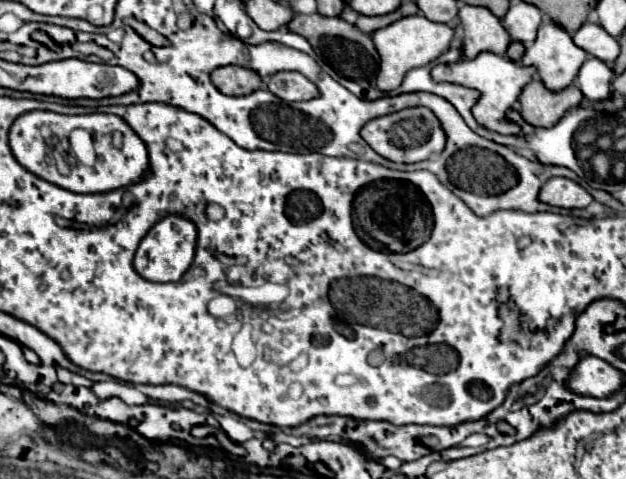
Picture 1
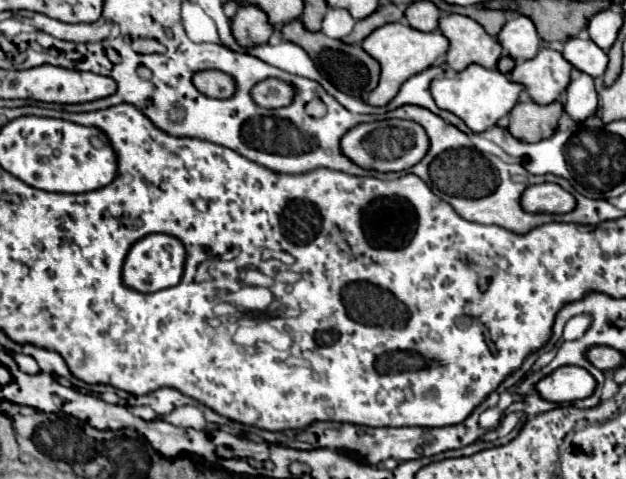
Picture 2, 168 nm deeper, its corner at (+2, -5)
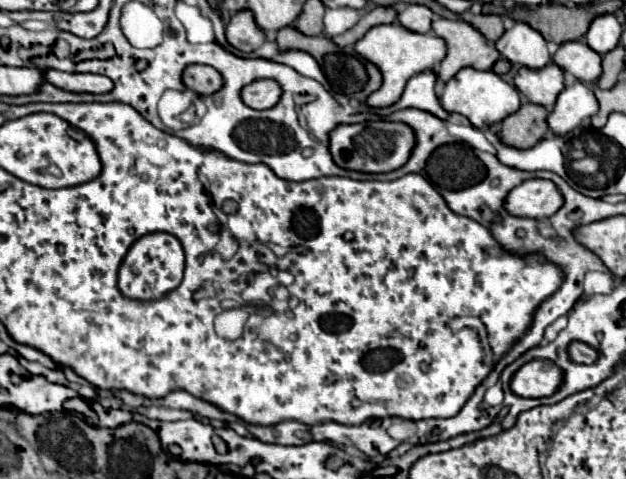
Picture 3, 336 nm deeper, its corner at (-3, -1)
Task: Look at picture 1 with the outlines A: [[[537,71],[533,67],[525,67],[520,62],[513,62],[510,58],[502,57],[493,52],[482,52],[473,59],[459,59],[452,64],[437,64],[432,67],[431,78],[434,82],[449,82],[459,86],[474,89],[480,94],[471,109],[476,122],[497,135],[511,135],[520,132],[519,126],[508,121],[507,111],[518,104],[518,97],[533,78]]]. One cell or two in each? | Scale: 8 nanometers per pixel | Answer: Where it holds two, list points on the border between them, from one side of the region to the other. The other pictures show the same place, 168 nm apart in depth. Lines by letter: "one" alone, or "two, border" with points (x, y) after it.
A: one

